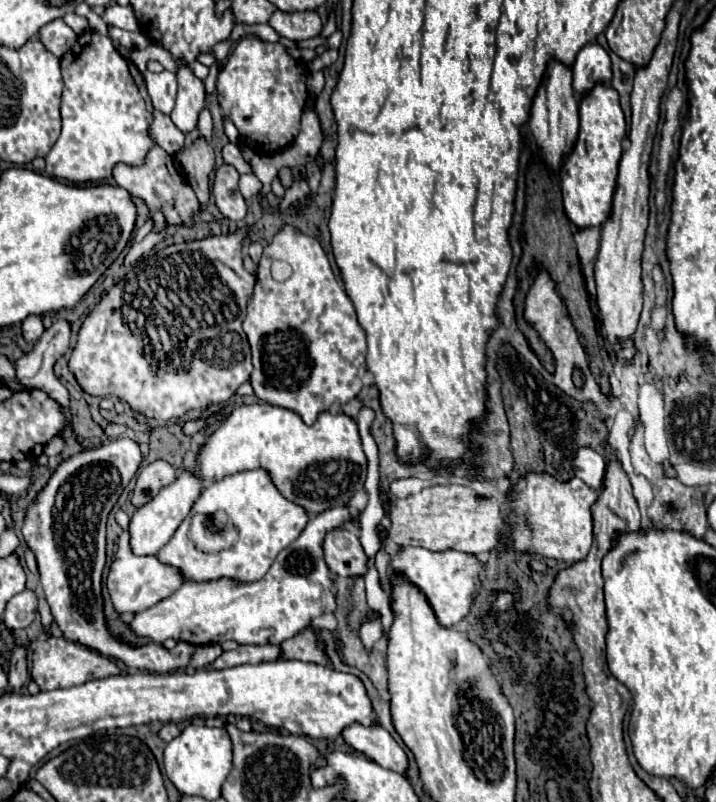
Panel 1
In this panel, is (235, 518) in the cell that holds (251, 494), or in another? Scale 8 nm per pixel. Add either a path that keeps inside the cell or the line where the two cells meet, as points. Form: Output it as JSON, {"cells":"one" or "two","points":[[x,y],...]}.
{"cells":"one","points":[[247,515]]}

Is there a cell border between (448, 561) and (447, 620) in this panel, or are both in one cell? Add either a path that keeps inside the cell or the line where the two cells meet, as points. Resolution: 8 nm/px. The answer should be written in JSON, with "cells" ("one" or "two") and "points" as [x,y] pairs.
{"cells":"one","points":[[451,581],[461,598]]}

